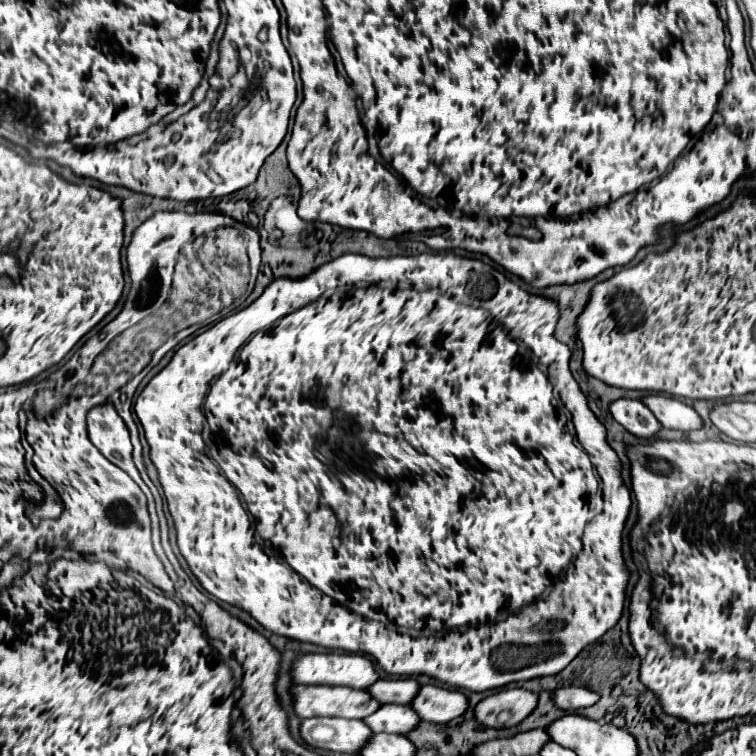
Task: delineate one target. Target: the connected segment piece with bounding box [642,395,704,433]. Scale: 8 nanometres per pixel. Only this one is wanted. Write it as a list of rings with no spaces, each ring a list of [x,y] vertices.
[[[648,395],[642,399],[642,403],[646,403],[648,409],[652,409],[656,419],[662,421],[666,429],[678,429],[678,431],[688,433],[688,431],[698,431],[704,427],[702,417],[690,405],[674,397]]]

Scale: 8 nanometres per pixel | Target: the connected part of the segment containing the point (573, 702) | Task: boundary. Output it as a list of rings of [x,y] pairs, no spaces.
[[[562,687],[554,693],[554,701],[564,711],[576,711],[596,705],[600,701],[600,695],[586,687]]]

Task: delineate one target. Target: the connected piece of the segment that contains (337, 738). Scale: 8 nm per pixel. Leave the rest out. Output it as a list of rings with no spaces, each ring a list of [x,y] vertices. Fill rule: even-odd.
[[[332,717],[302,719],[300,733],[308,745],[328,749],[334,753],[360,753],[364,745],[370,741],[370,737],[374,735],[364,721],[348,721],[348,719],[332,719]],[[316,727],[328,729],[326,739],[314,739],[312,731]]]

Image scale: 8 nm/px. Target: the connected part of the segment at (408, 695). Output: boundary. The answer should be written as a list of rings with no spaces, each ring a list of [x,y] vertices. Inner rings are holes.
[[[380,679],[368,691],[378,701],[410,705],[420,691],[420,683],[416,679]]]

